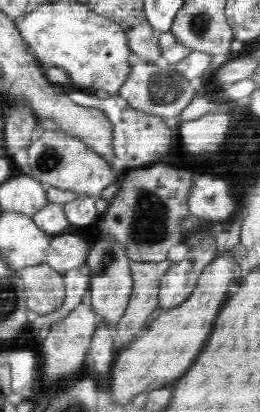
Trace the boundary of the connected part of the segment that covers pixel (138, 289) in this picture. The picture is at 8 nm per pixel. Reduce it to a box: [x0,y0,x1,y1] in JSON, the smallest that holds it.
[113,259,173,351]

